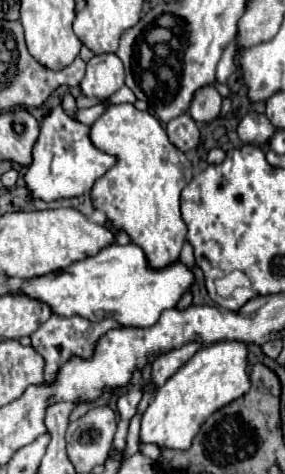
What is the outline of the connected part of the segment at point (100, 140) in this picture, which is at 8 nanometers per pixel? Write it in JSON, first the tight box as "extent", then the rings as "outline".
{"extent":[92,103,192,269],"outline":[[[130,103],[110,105],[92,125],[92,141],[98,149],[116,155],[118,163],[92,187],[92,203],[104,211],[116,229],[126,231],[148,257],[150,267],[160,269],[180,257],[186,223],[180,215],[180,193],[192,179],[192,163],[176,149],[148,111],[138,111]]]}

